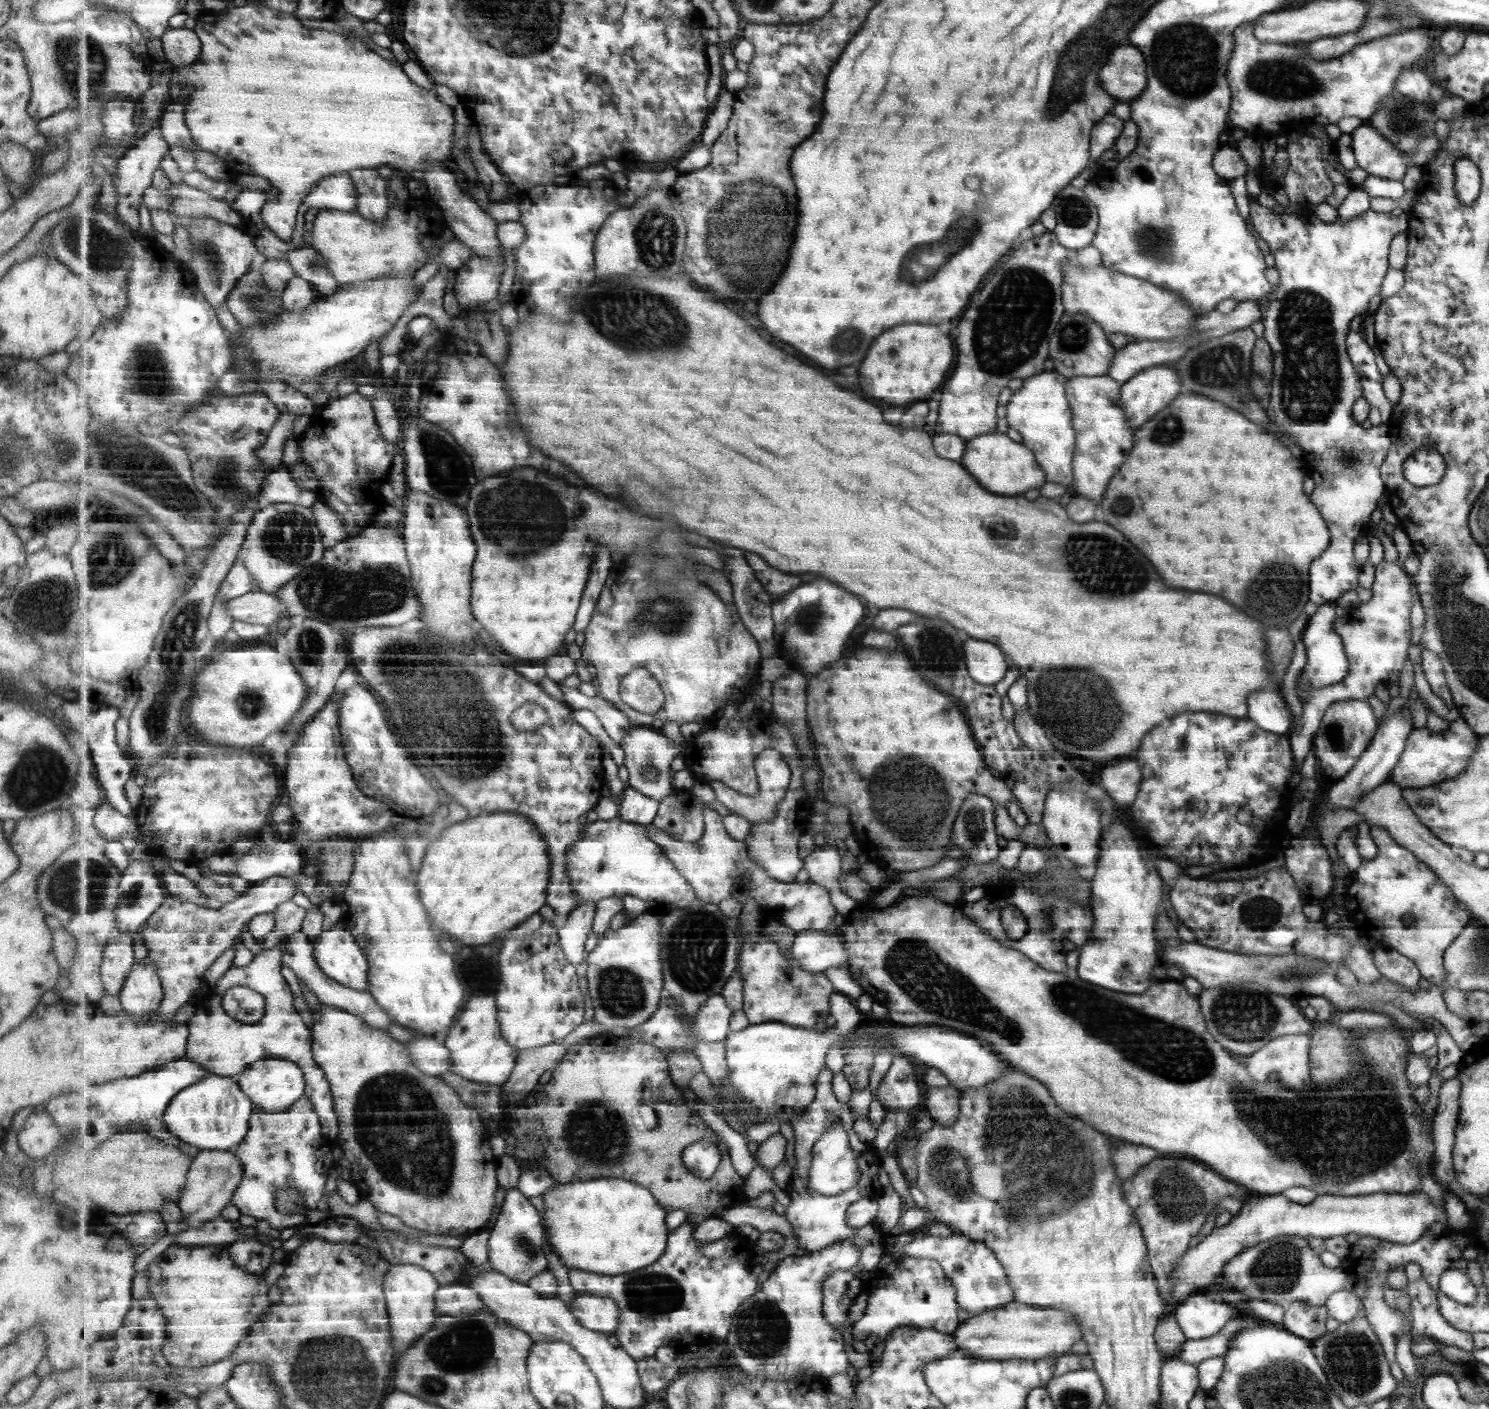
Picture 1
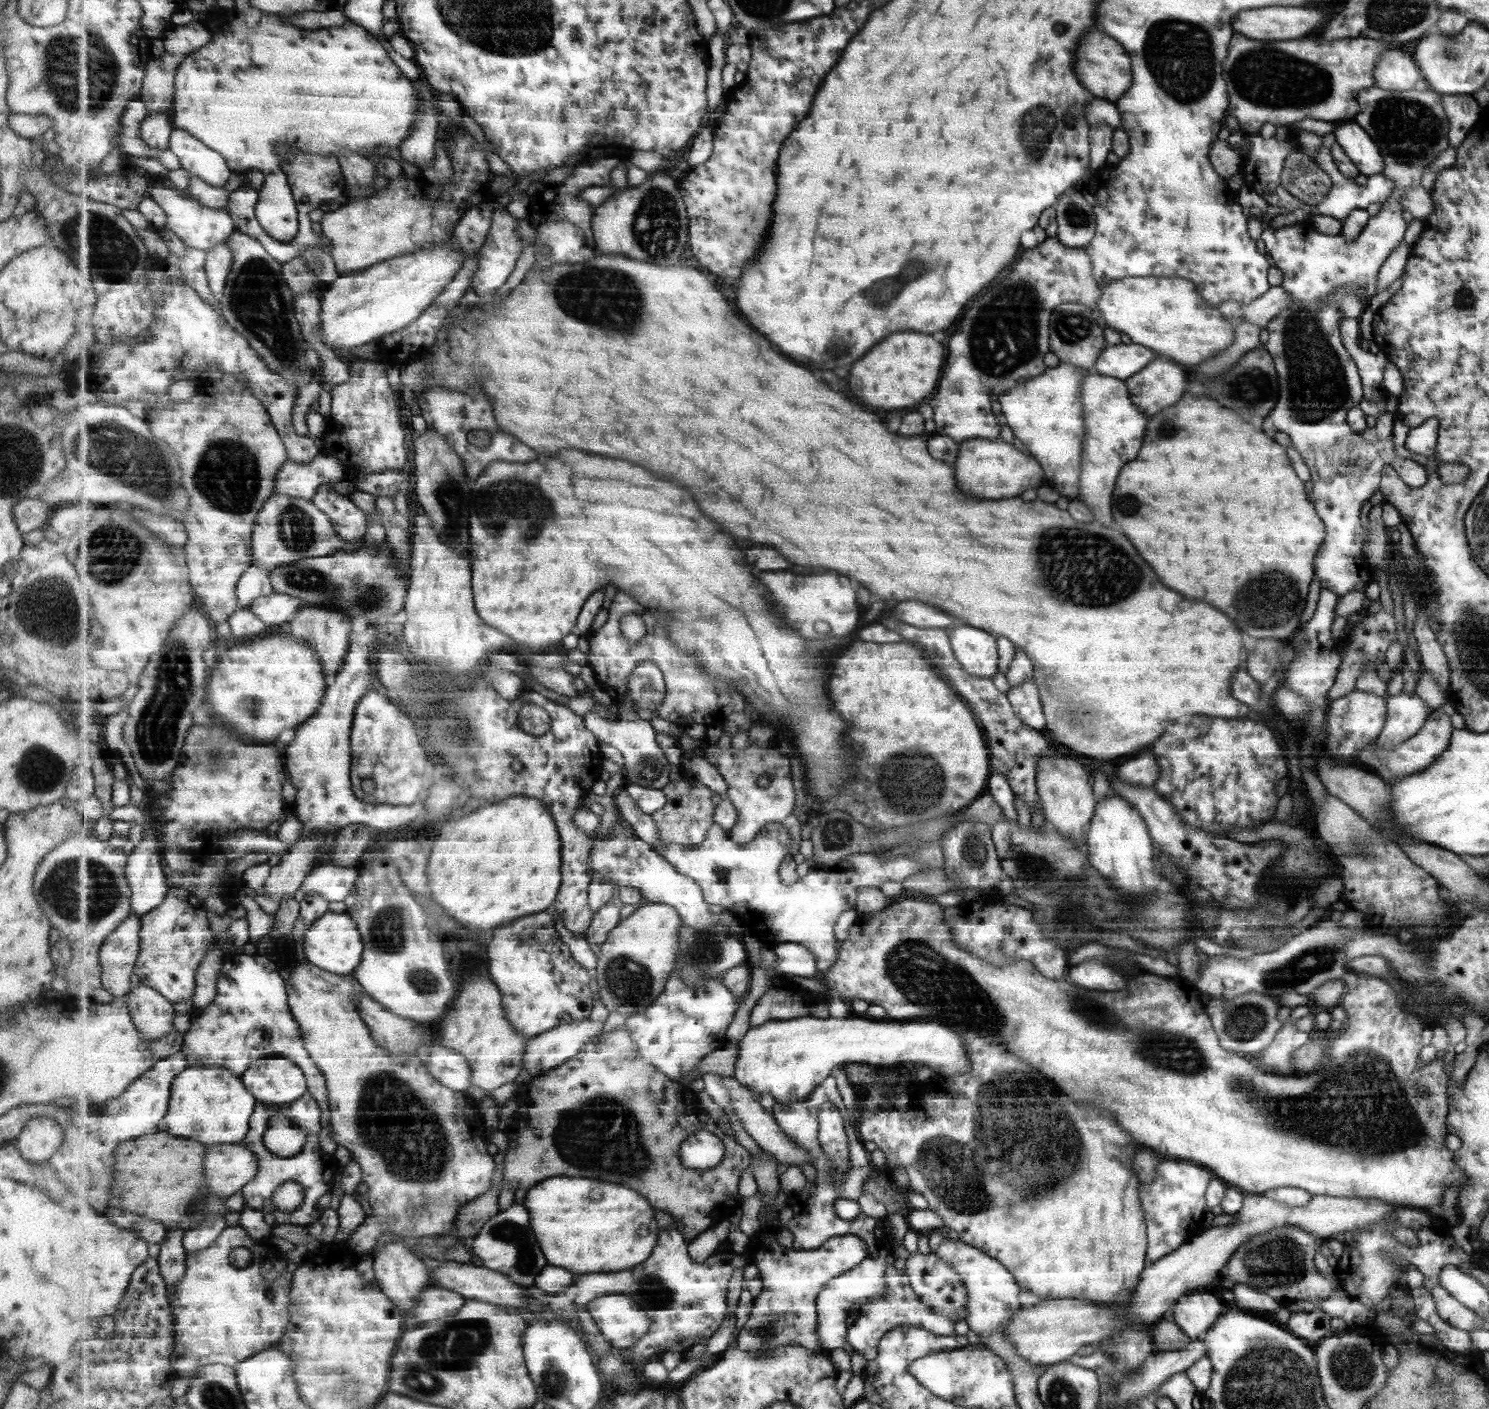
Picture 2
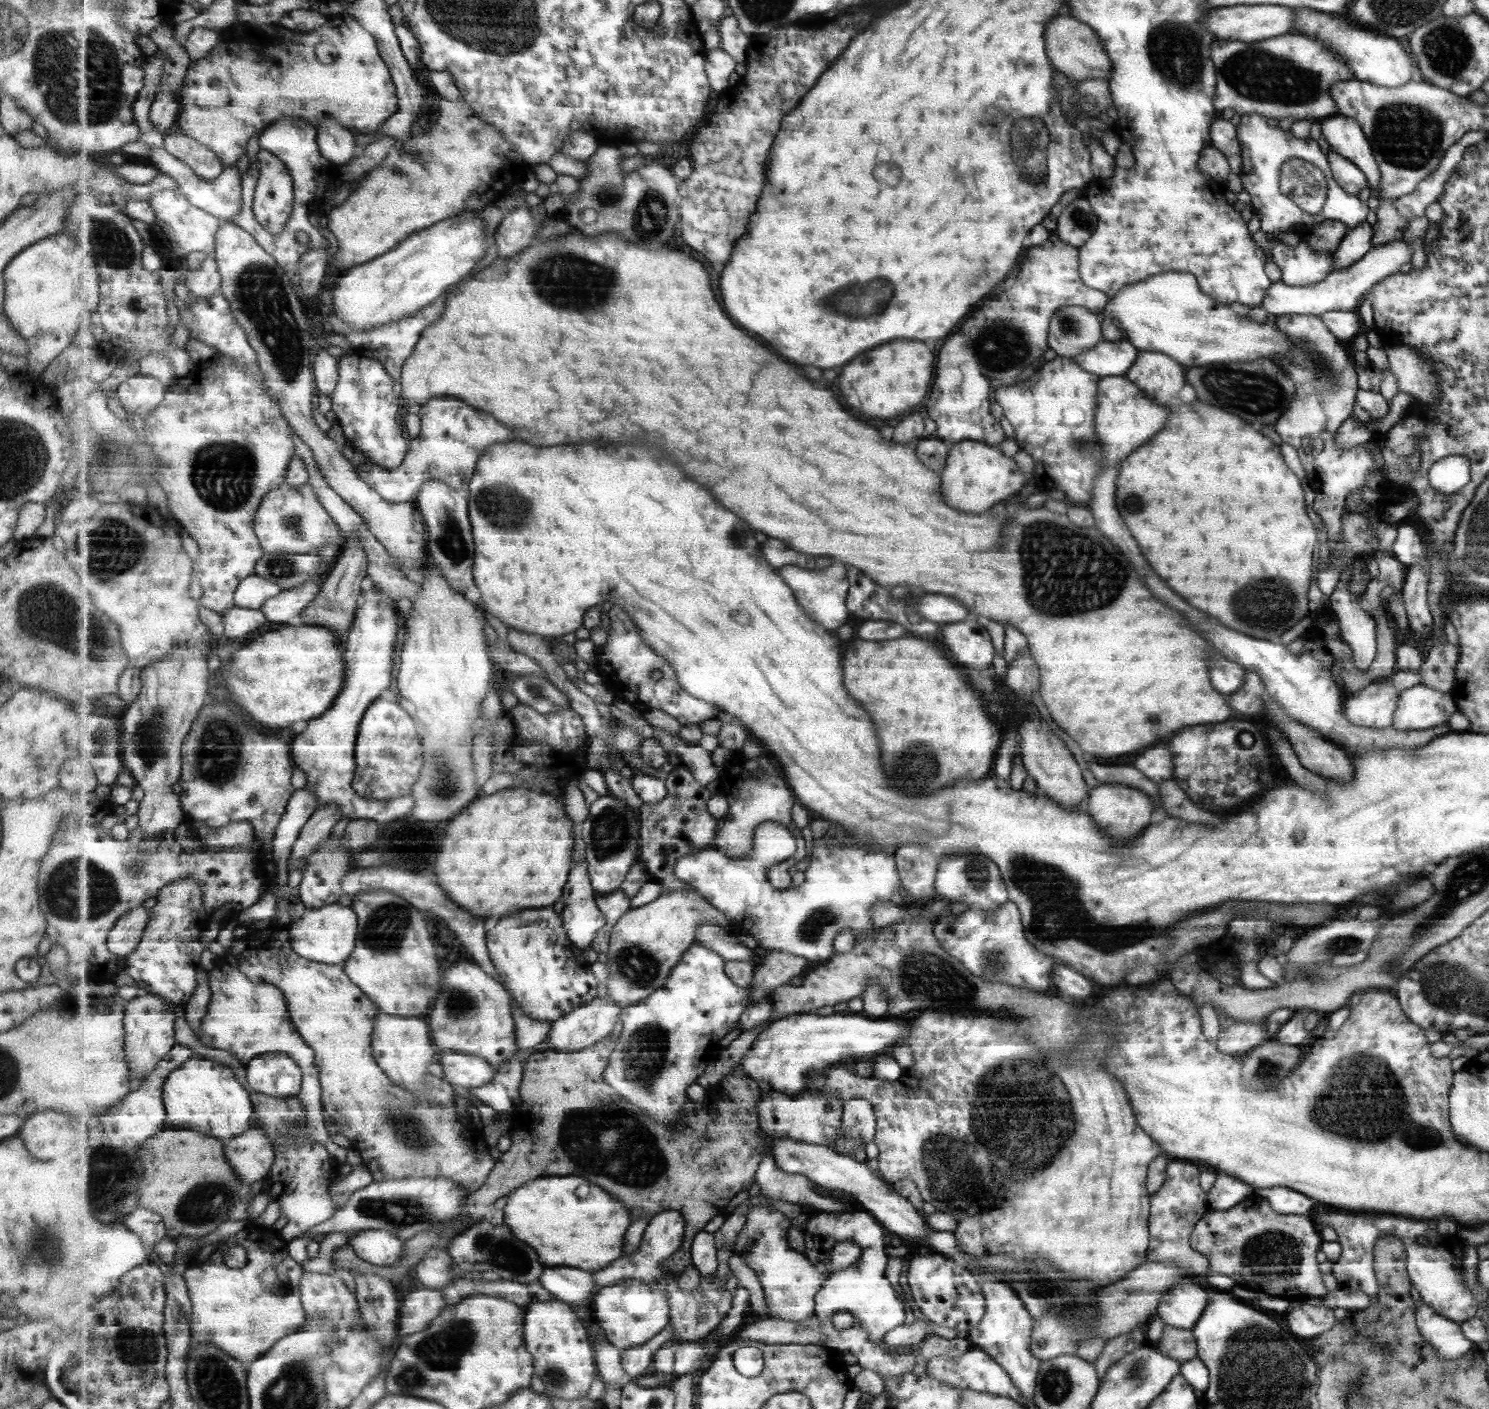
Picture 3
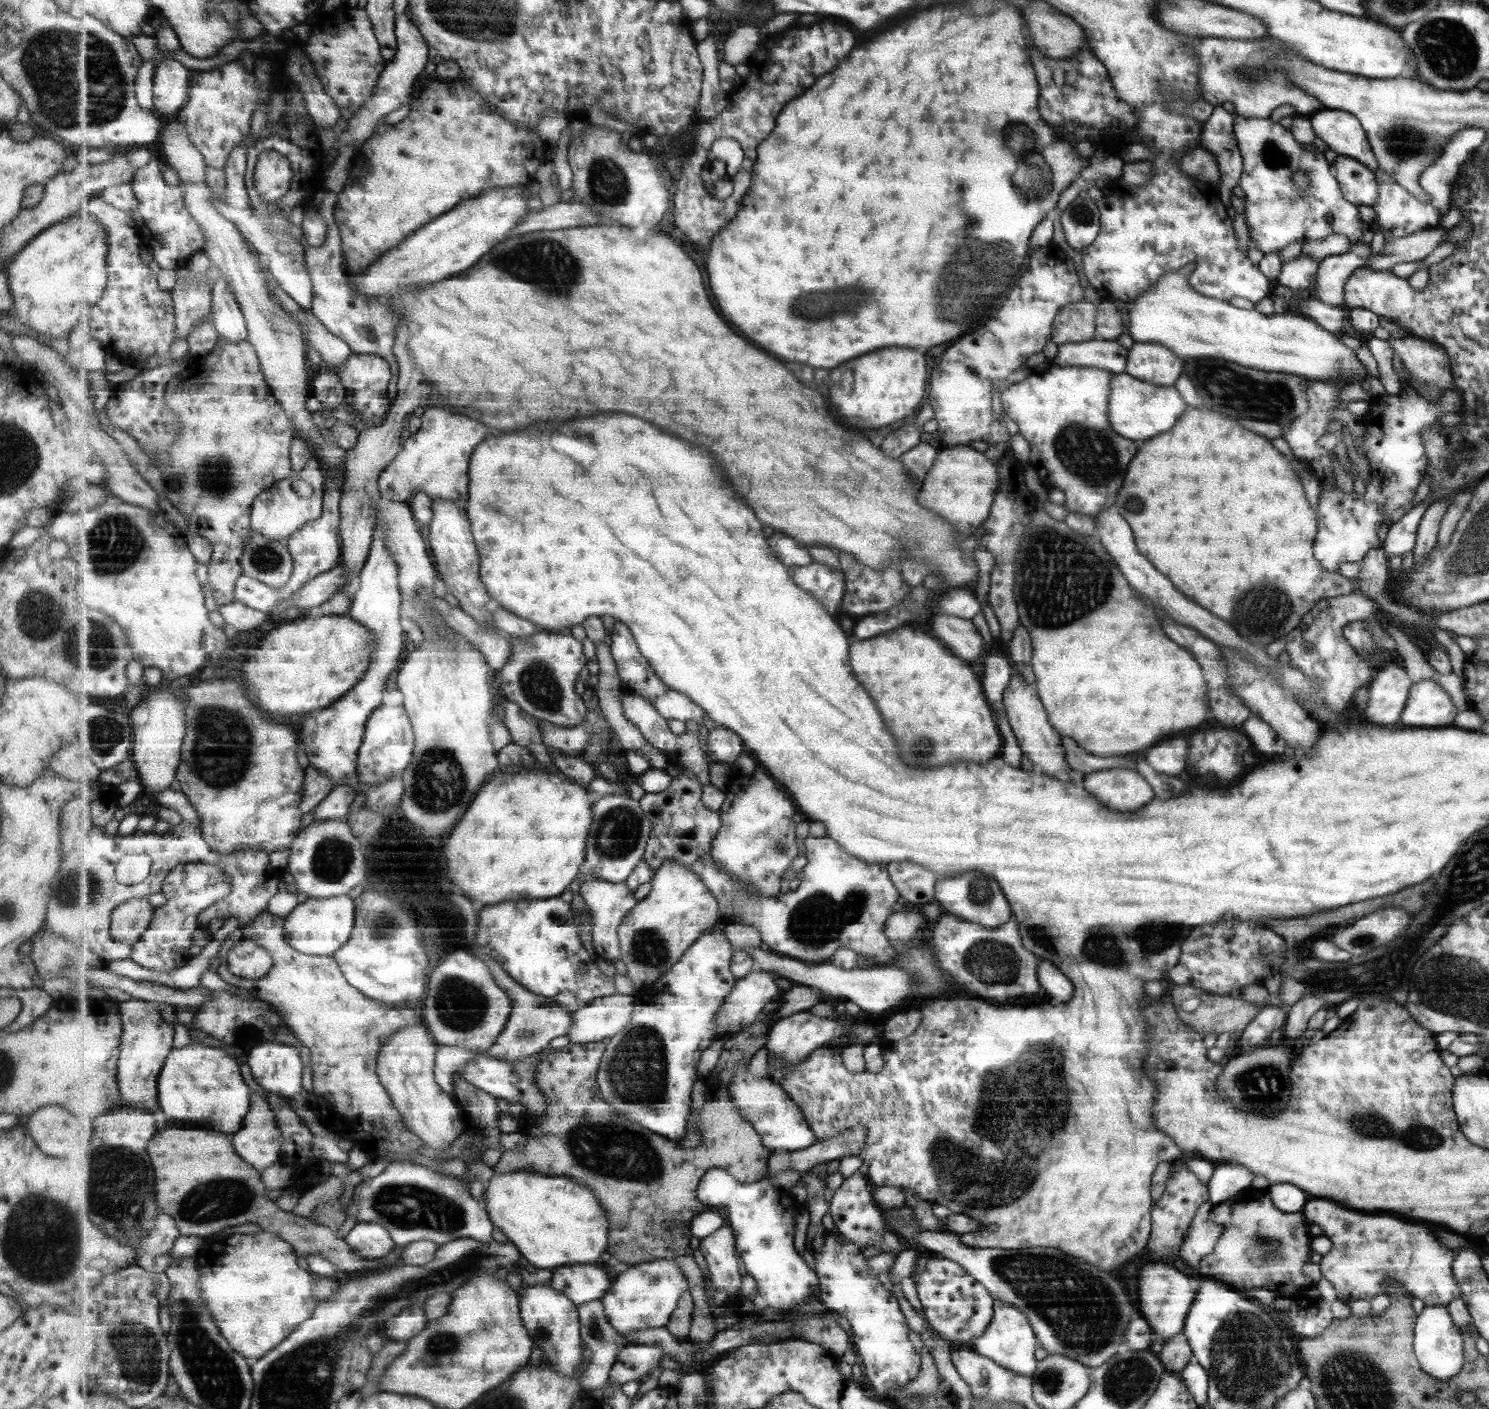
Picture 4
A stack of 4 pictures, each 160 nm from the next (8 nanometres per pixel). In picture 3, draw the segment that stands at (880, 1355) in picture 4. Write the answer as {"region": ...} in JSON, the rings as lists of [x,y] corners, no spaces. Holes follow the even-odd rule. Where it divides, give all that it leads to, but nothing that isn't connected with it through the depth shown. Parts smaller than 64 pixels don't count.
{"region":[[[812,1207],[810,1212],[805,1213],[808,1218],[800,1228],[803,1232],[807,1256],[813,1262],[819,1264],[829,1262],[833,1257],[835,1245],[848,1240],[858,1244],[862,1250],[858,1261],[847,1268],[834,1270],[824,1282],[823,1288],[816,1296],[816,1315],[822,1321],[826,1321],[837,1312],[848,1312],[864,1326],[875,1344],[881,1344],[887,1349],[883,1342],[883,1335],[895,1326],[904,1324],[905,1311],[899,1295],[883,1275],[888,1257],[884,1251],[886,1244],[883,1242],[883,1237],[886,1232],[883,1225],[875,1216],[863,1209],[855,1213],[848,1211],[827,1213],[817,1209],[815,1212],[817,1213],[813,1214]]]}

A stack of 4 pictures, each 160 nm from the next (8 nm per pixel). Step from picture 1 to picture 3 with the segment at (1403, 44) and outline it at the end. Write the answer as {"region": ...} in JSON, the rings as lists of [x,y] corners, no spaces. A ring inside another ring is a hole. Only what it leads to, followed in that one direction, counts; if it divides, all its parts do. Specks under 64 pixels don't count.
{"region":[[[1289,32],[1277,38],[1266,38],[1265,42],[1210,42],[1210,56],[1217,80],[1214,109],[1221,112],[1224,108],[1232,108],[1240,116],[1255,113],[1277,121],[1292,116],[1295,121],[1312,122],[1337,115],[1338,108],[1331,99],[1331,84],[1355,80],[1347,64],[1335,57],[1317,38]]]}

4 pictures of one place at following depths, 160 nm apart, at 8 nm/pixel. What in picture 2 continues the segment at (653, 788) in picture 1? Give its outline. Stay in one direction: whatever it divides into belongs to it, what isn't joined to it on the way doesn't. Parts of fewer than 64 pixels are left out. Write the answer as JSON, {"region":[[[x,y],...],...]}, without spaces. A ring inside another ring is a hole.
{"region":[[[614,707],[617,712],[617,720],[610,721],[600,717],[595,711],[584,715],[587,728],[598,738],[600,744],[608,744],[620,751],[624,758],[625,784],[635,783],[644,787],[662,789],[670,783],[672,764],[666,759],[663,749],[657,742],[657,732],[651,726],[650,720],[645,720],[631,710],[621,710]]]}

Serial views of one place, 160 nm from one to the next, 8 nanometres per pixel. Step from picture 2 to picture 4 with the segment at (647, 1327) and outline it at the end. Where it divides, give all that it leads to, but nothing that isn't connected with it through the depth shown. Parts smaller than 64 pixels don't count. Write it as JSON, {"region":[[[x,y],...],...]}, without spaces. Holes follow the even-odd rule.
{"region":[[[657,1259],[640,1265],[630,1266],[625,1272],[617,1275],[614,1285],[602,1299],[605,1311],[610,1323],[623,1335],[631,1331],[646,1329],[647,1327],[665,1327],[670,1321],[671,1315],[678,1310],[681,1297],[690,1290],[690,1282],[682,1269],[682,1266],[675,1259]]]}

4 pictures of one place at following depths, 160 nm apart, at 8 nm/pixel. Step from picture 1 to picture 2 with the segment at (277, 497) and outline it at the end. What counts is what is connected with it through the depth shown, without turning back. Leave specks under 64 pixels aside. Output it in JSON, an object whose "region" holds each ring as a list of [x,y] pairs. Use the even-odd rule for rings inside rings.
{"region":[[[320,452],[311,464],[288,460],[279,471],[276,493],[313,500],[320,484],[335,483],[344,476],[342,463],[336,457]]]}

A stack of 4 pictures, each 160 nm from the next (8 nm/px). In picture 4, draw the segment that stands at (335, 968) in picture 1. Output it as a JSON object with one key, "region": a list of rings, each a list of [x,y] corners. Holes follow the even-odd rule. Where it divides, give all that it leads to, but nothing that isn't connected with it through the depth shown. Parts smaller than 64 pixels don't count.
{"region":[[[348,895],[328,899],[308,897],[285,919],[286,939],[295,950],[303,954],[334,956],[353,932],[356,923],[356,902]]]}

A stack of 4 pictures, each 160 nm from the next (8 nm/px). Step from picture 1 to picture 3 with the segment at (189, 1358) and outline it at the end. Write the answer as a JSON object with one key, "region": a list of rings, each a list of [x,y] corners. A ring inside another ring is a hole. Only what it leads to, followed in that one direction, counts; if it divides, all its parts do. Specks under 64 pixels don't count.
{"region":[[[271,1228],[258,1232],[239,1231],[233,1237],[212,1242],[199,1250],[187,1266],[184,1274],[191,1302],[195,1306],[193,1340],[213,1342],[243,1364],[251,1364],[265,1356],[282,1338],[304,1328],[309,1315],[303,1309],[301,1280],[306,1271],[303,1265],[293,1260],[287,1242]],[[233,1246],[245,1247],[248,1263],[237,1270],[226,1263],[225,1251]],[[267,1268],[281,1268],[281,1274],[289,1274],[287,1292],[275,1292],[263,1286],[261,1274]]]}

